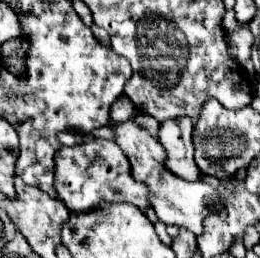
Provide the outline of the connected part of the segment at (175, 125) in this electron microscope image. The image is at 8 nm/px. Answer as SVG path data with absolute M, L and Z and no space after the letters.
M166 120L160 124L158 140L166 148L166 168L184 180L200 180L200 170L194 164L192 120Z

